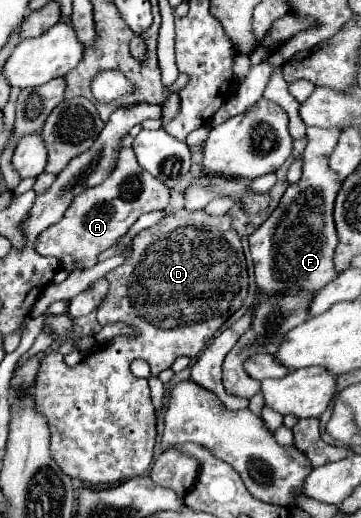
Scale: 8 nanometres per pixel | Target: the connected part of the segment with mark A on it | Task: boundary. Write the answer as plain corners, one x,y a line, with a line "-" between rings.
121,148
117,166
109,174
109,178
103,184
87,188
83,194
79,194
67,208
65,216
39,234
35,250
41,256
57,258
61,270
67,272
91,268
97,264
97,256
113,246
123,234
127,234
127,230
137,222
141,214
165,210
167,204
169,188
165,188
163,182
159,182
139,166
133,148

